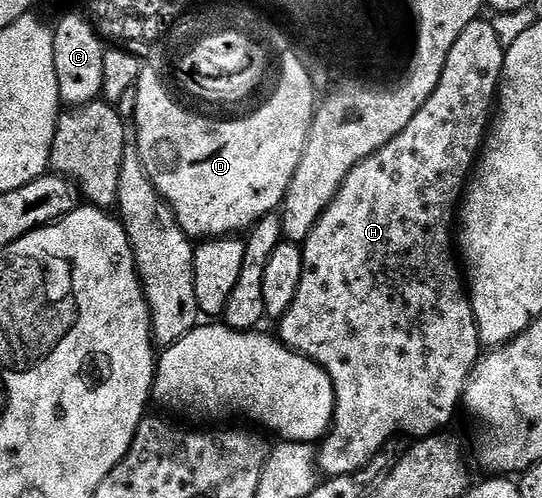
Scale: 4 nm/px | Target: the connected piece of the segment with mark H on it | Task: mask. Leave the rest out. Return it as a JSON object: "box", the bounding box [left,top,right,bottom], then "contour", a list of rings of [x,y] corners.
{"box":[278,19,506,478],"contour":[[[478,19],[474,23],[470,23],[470,27],[466,27],[466,31],[462,31],[462,35],[458,35],[458,43],[454,43],[454,47],[450,47],[450,59],[446,59],[446,67],[442,71],[442,79],[438,83],[438,87],[434,91],[434,95],[430,95],[430,99],[426,99],[426,103],[422,107],[422,111],[418,111],[418,115],[414,115],[414,119],[410,119],[410,123],[406,126],[406,131],[402,131],[394,139],[390,139],[390,143],[386,143],[386,147],[382,147],[374,155],[370,155],[362,163],[358,163],[358,167],[354,167],[354,171],[350,171],[350,175],[346,175],[346,179],[342,183],[342,187],[338,191],[338,195],[330,203],[330,207],[326,207],[326,211],[318,219],[318,223],[314,227],[314,231],[310,231],[310,235],[302,243],[304,258],[302,259],[302,283],[298,283],[298,295],[294,295],[294,303],[290,303],[290,311],[286,311],[284,317],[279,318],[280,333],[278,332],[279,340],[283,341],[289,349],[293,349],[295,353],[301,353],[304,357],[308,357],[314,363],[318,363],[326,371],[326,375],[330,375],[330,379],[334,383],[334,391],[336,392],[336,414],[332,417],[332,427],[328,431],[327,437],[323,438],[322,444],[318,449],[318,469],[325,478],[330,477],[352,477],[356,475],[363,465],[368,465],[380,453],[380,448],[387,443],[391,437],[396,437],[399,433],[405,433],[406,436],[412,437],[408,439],[419,439],[422,437],[430,437],[441,432],[443,425],[448,425],[452,421],[452,416],[456,413],[456,408],[459,410],[462,405],[464,396],[464,388],[468,382],[468,376],[472,374],[472,369],[476,366],[477,361],[482,356],[482,346],[480,343],[480,332],[478,331],[478,323],[474,319],[474,311],[472,310],[472,298],[466,292],[466,281],[462,276],[461,266],[458,264],[457,258],[454,256],[454,222],[458,217],[458,206],[461,204],[462,198],[466,192],[466,186],[470,181],[470,174],[473,172],[474,166],[478,161],[478,154],[481,152],[482,146],[486,140],[486,134],[490,129],[490,120],[488,121],[488,112],[493,112],[494,102],[498,97],[500,88],[500,78],[504,75],[504,55],[506,52],[505,42],[502,40],[501,30],[491,25],[485,19]]]}

